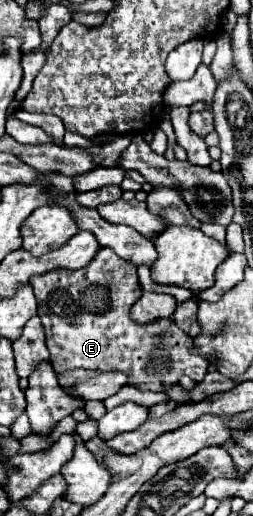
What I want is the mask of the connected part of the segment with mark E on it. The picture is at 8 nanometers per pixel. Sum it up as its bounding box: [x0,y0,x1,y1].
[31,247,209,391]

